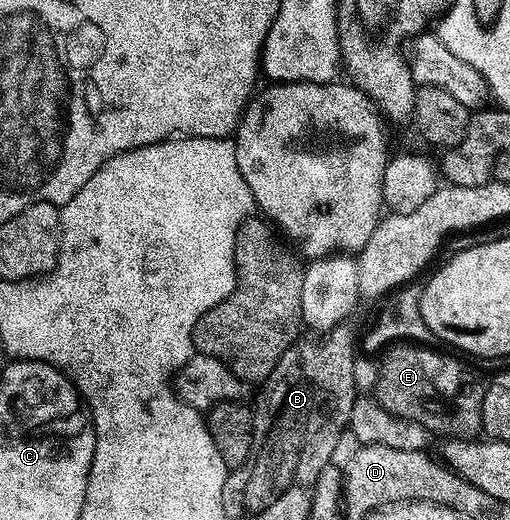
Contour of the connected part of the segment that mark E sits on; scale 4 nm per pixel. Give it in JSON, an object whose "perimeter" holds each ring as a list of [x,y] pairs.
{"perimeter":[[[396,343],[379,358],[380,374],[376,377],[374,390],[376,402],[386,407],[386,411],[426,427],[429,434],[441,433],[444,439],[475,438],[484,428],[482,399],[485,386],[460,377],[459,367],[450,358],[428,348],[432,347]]]}

